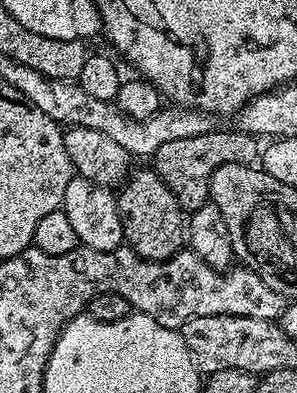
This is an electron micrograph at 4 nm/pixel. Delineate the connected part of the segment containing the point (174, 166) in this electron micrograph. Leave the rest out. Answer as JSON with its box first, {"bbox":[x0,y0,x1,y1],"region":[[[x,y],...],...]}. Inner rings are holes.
{"bbox":[151,128,259,212],"region":[[[214,128],[206,134],[187,136],[183,140],[167,140],[151,155],[151,168],[167,184],[180,204],[182,211],[192,212],[210,201],[209,185],[215,168],[223,164],[247,166],[256,163],[259,158],[258,139],[252,134],[244,134],[239,129],[220,130]]]}

